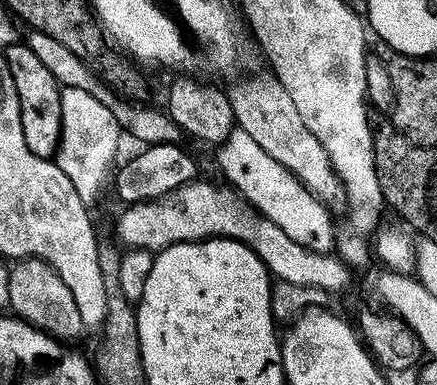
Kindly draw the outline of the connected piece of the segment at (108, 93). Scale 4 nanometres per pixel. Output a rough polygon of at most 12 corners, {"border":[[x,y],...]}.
{"border":[[30,29],[26,46],[63,88],[110,108],[144,145],[178,145],[181,128],[162,109],[120,97],[59,40]]}

